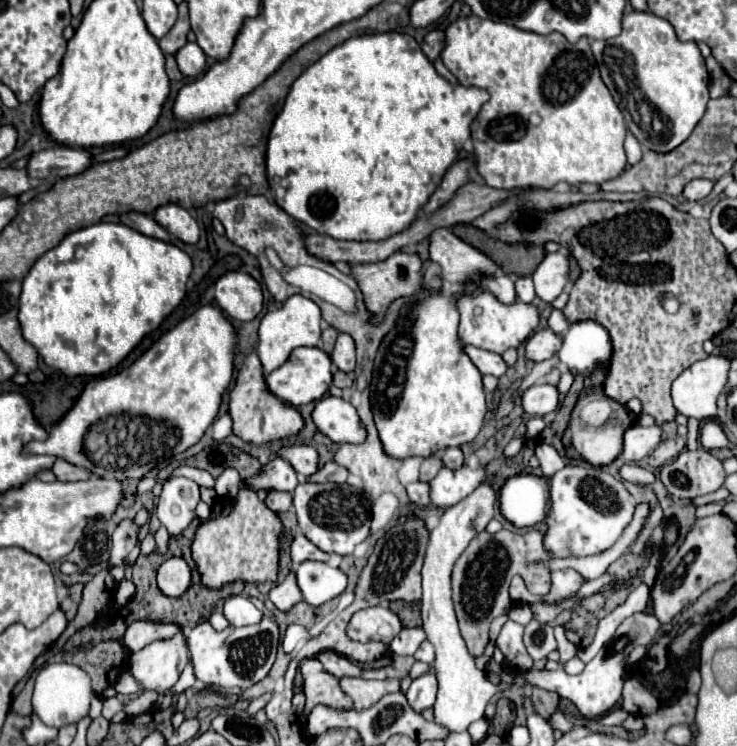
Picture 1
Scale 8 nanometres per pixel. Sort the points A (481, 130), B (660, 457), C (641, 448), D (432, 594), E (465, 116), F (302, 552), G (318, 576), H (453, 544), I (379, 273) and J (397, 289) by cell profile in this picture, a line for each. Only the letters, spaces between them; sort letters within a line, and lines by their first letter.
A
B
C
D H
E
F
G
I J

